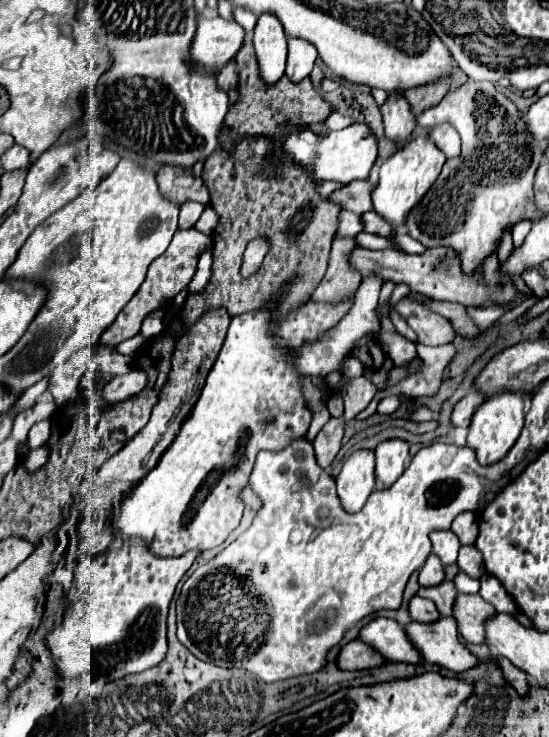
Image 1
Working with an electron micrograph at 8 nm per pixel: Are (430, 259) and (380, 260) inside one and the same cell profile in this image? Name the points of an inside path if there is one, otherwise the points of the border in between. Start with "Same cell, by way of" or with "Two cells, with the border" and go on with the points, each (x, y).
Same cell, by way of (424, 271)

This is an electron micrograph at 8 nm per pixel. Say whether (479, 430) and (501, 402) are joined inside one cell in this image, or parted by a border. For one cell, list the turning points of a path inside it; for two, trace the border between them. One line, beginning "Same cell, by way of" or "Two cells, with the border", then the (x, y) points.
Same cell, by way of (479, 422)

